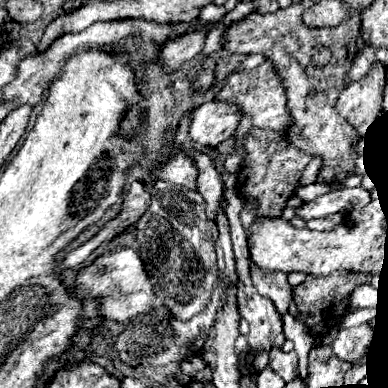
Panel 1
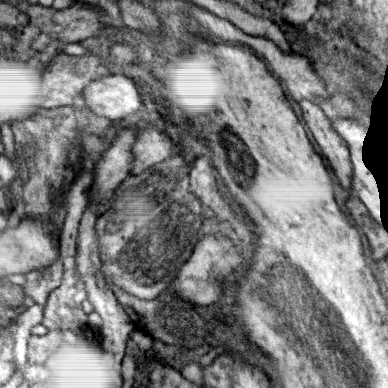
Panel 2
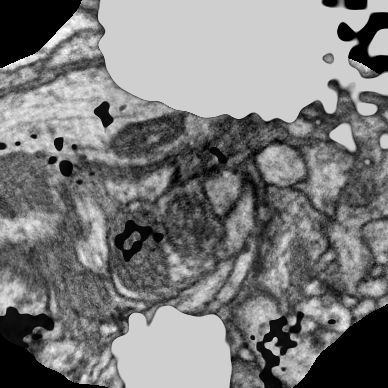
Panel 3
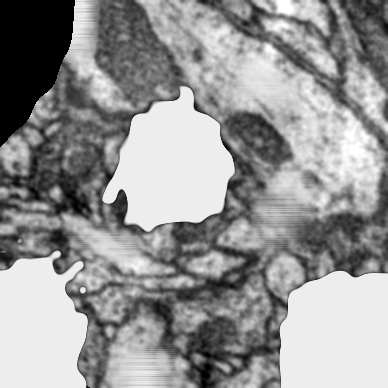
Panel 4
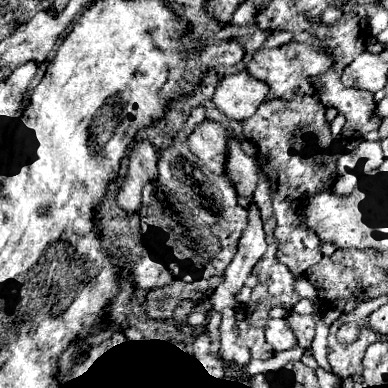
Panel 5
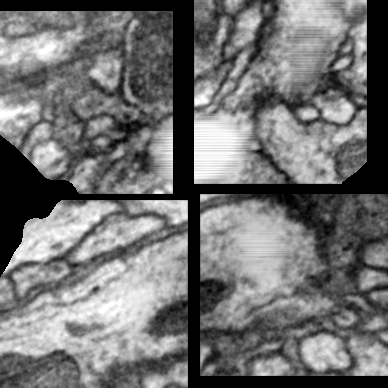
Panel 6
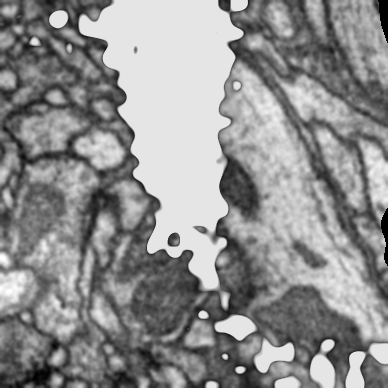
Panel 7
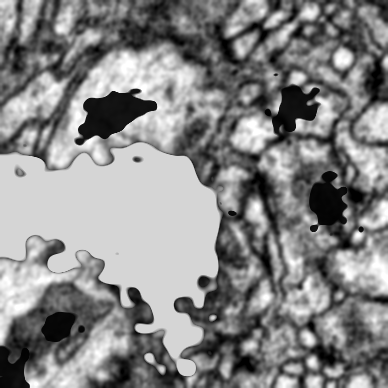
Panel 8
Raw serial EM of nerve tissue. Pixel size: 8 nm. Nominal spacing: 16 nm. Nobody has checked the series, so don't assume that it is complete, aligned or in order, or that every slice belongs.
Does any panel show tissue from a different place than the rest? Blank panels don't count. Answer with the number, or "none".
none

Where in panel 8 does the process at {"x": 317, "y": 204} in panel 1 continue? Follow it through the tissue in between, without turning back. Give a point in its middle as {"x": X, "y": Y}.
{"x": 380, "y": 213}

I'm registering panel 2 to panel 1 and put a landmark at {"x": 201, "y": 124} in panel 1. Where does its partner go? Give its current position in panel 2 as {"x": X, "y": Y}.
{"x": 127, "y": 95}

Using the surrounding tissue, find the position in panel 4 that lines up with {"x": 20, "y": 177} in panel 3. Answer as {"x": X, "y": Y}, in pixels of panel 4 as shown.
{"x": 144, "y": 62}

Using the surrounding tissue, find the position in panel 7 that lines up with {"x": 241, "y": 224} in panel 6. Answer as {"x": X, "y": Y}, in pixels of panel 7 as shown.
{"x": 246, "y": 98}

